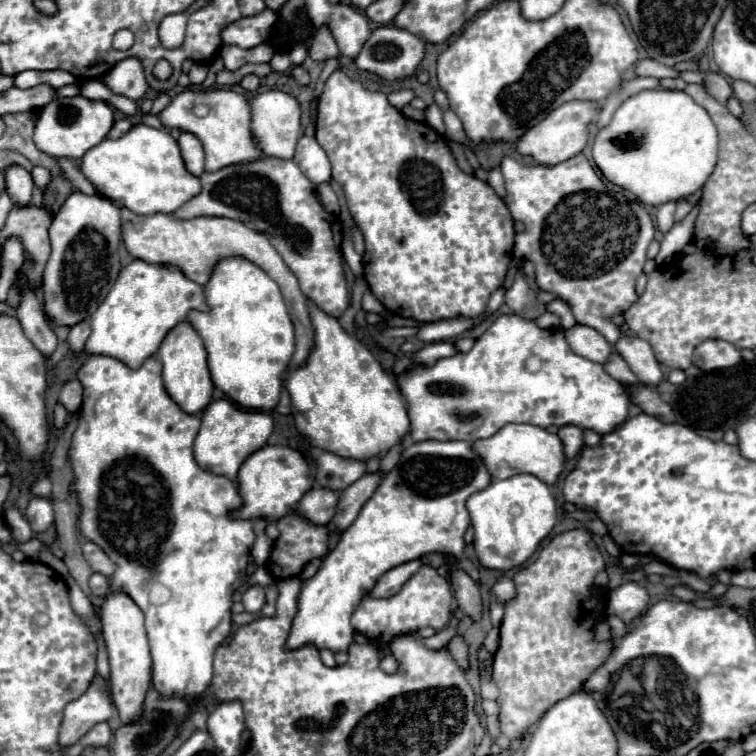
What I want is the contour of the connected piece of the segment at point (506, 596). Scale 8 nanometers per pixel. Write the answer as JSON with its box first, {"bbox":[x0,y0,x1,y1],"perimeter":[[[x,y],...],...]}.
{"bbox":[492,576,516,602],"perimeter":[[[500,576],[500,578],[494,582],[492,590],[494,590],[494,594],[496,594],[502,602],[508,602],[508,600],[512,600],[512,598],[516,596],[514,582],[512,582],[510,578],[506,578],[506,576]]]}

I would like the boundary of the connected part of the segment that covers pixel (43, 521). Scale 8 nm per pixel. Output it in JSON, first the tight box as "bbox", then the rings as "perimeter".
{"bbox":[26,498,54,532],"perimeter":[[[32,498],[28,508],[26,508],[26,520],[30,522],[34,532],[44,532],[54,524],[54,510],[52,510],[52,502],[44,500],[44,498]]]}

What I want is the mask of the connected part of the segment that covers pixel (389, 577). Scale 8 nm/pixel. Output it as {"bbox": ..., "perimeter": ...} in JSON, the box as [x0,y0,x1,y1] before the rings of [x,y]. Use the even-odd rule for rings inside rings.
{"bbox":[370,560,422,598],"perimeter":[[[410,560],[410,562],[404,562],[404,564],[396,566],[396,568],[388,570],[388,572],[376,582],[376,586],[374,586],[374,590],[370,592],[370,596],[374,596],[374,598],[394,596],[394,594],[402,588],[402,584],[418,572],[420,566],[422,566],[422,560]]]}

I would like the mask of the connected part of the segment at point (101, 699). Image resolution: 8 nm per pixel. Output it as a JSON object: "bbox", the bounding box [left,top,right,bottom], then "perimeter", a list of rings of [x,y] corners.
{"bbox":[60,674,114,744],"perimeter":[[[96,674],[86,692],[66,704],[64,720],[60,726],[60,744],[76,744],[94,724],[110,720],[112,712],[114,704],[110,696],[110,682]]]}

